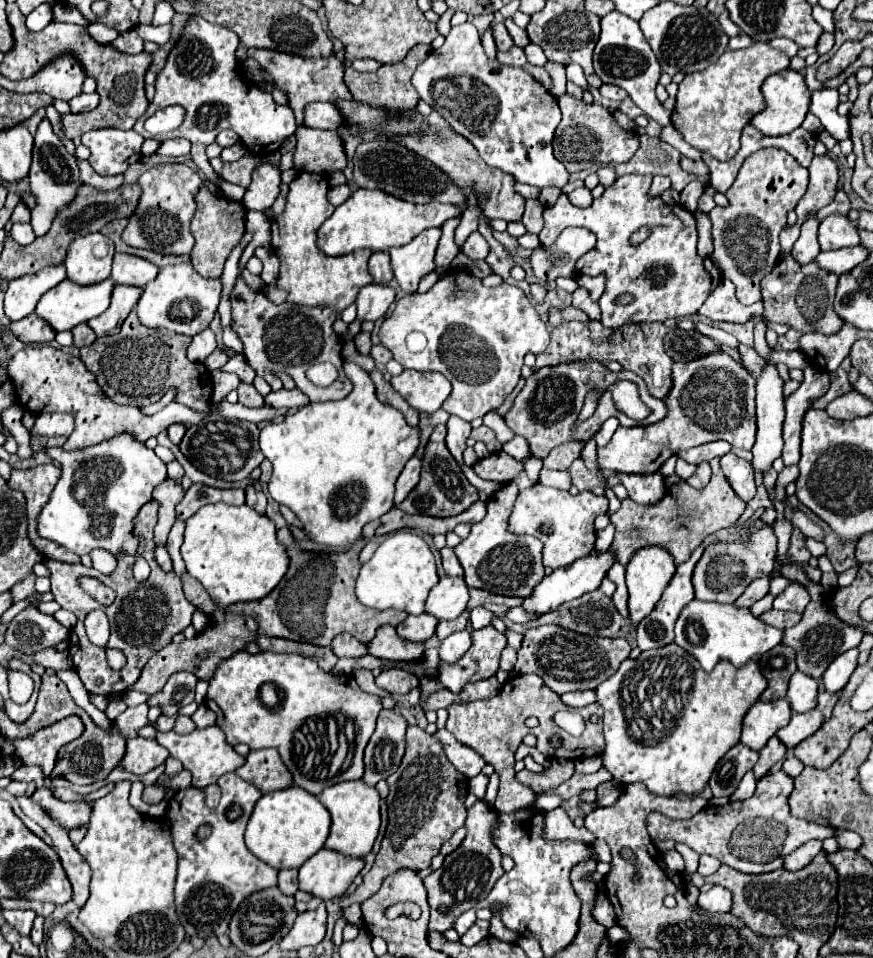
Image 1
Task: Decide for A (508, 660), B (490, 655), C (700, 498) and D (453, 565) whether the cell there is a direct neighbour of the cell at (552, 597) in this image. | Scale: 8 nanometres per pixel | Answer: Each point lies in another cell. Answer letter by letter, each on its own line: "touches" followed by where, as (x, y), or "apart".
A: apart
B: apart
C: touches (611, 555)
D: apart

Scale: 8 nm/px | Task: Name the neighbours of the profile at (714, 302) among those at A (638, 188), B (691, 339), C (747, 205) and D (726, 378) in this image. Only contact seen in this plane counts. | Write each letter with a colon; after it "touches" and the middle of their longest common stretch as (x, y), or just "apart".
A: touches (707, 296)
B: apart
C: touches (737, 296)
D: apart

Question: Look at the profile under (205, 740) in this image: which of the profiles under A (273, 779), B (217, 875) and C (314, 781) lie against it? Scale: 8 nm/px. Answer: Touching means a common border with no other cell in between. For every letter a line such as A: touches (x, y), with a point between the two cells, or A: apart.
A: touches (240, 765)
B: touches (225, 773)
C: touches (224, 736)

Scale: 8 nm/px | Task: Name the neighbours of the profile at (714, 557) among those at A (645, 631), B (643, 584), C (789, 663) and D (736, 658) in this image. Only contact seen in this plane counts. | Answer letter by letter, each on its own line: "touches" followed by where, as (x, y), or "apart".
A: touches (692, 573)
B: apart
C: apart
D: touches (713, 601)

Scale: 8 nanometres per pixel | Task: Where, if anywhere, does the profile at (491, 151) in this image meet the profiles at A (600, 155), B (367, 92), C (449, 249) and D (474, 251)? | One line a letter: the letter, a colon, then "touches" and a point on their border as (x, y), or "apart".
A: touches (552, 139)
B: touches (415, 71)
C: apart
D: apart

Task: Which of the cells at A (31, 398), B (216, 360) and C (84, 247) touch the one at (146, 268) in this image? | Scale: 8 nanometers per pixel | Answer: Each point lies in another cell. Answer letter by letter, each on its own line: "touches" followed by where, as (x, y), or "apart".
A: apart
B: apart
C: touches (111, 264)

